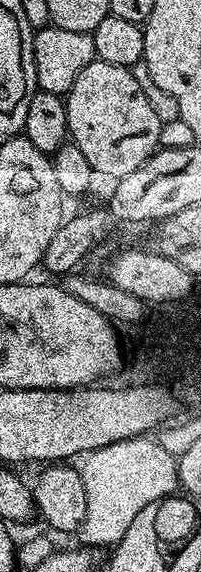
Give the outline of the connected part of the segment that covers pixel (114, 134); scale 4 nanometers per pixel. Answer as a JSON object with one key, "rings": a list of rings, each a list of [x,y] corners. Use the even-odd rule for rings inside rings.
{"rings":[[[96,58],[80,70],[64,99],[69,139],[80,146],[99,177],[121,178],[132,174],[159,147],[162,120],[156,118],[148,94],[140,90],[140,82],[136,82],[131,69]]]}

